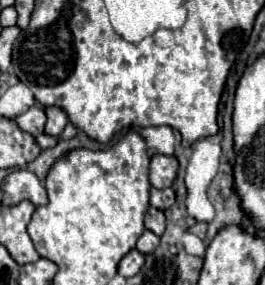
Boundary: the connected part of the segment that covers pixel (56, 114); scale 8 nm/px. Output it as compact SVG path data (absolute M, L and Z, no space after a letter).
M46 106L44 112L48 116L44 132L52 134L52 136L60 136L62 130L64 130L64 126L68 124L68 114L62 108L58 108L58 106Z

